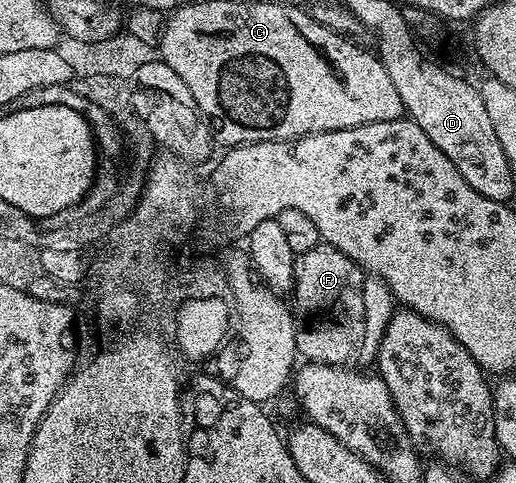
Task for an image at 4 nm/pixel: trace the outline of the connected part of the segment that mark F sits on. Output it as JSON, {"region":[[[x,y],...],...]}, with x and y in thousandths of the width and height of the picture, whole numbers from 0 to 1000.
{"region":[[[618,503],[612,513],[601,516],[593,524],[585,524],[572,532],[570,540],[570,598],[566,602],[568,615],[574,613],[574,629],[570,627],[574,640],[574,663],[576,663],[576,696],[574,712],[578,733],[599,749],[612,752],[632,752],[638,758],[669,758],[680,756],[684,743],[688,745],[700,735],[703,704],[705,704],[705,621],[703,621],[703,580],[707,576],[707,565],[702,555],[694,551],[682,536],[669,530],[667,524],[651,516],[649,509],[640,509],[632,503]]]}

